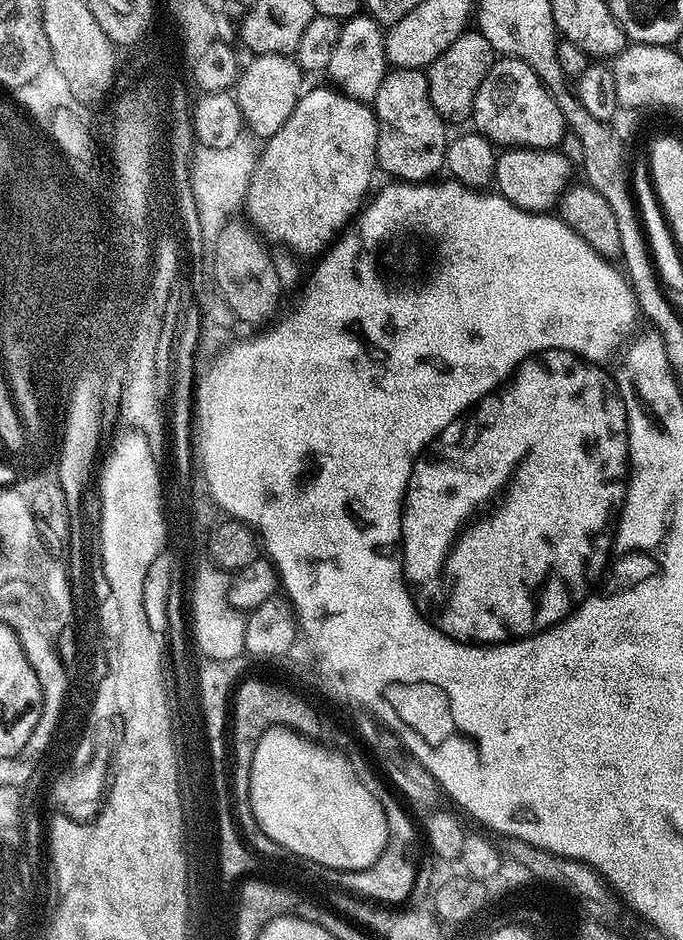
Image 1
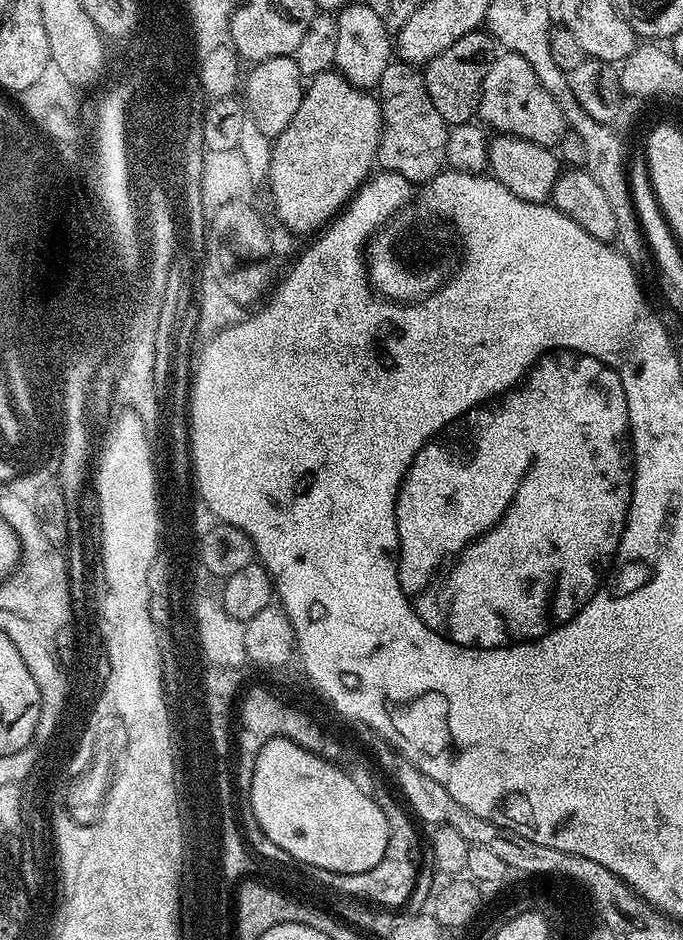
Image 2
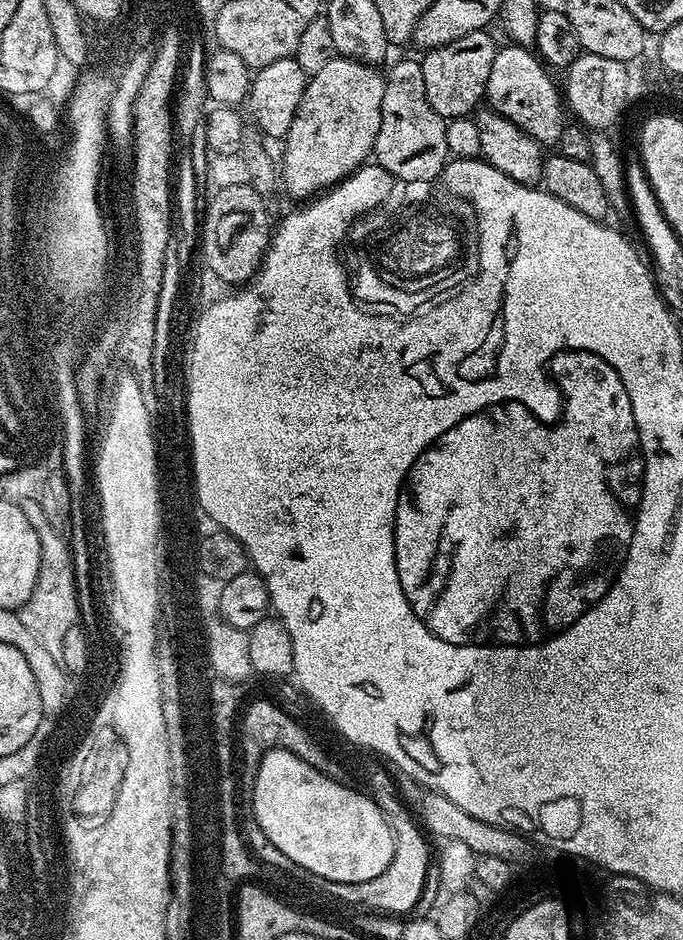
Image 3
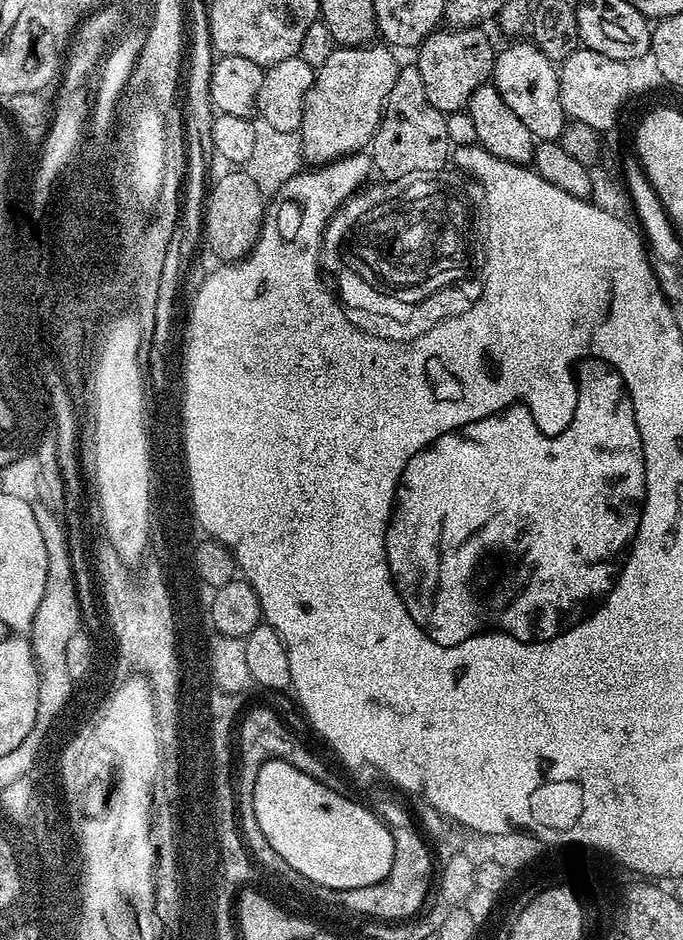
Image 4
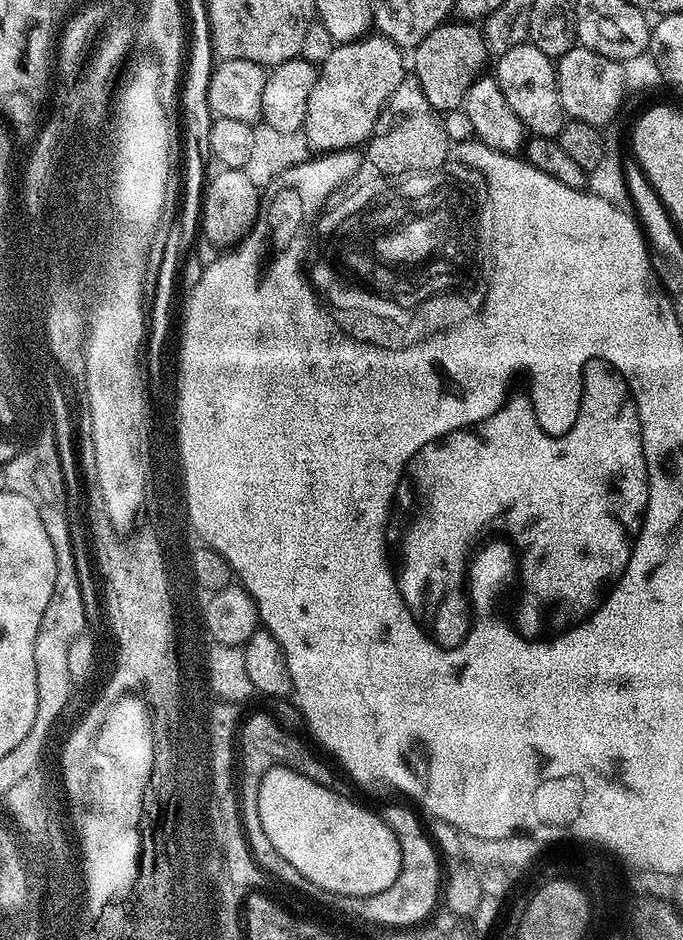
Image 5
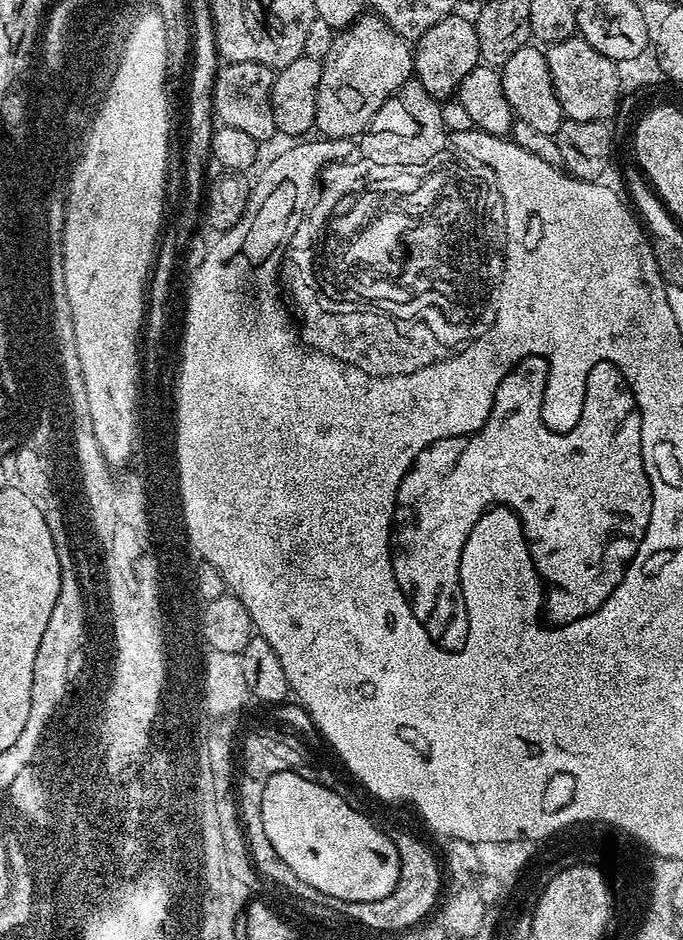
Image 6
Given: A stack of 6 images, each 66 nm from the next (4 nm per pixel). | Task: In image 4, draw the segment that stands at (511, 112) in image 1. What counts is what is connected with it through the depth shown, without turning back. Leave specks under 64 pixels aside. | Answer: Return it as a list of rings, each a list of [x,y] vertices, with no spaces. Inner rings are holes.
[[[525,42],[525,44],[512,44],[509,48],[501,47],[496,54],[496,65],[492,71],[491,83],[496,85],[498,94],[502,94],[502,102],[506,102],[510,110],[514,110],[514,115],[523,122],[526,130],[530,130],[532,137],[537,141],[559,141],[566,123],[560,93],[560,74],[554,61],[546,58],[546,54],[542,54],[542,50],[538,50],[535,44]]]

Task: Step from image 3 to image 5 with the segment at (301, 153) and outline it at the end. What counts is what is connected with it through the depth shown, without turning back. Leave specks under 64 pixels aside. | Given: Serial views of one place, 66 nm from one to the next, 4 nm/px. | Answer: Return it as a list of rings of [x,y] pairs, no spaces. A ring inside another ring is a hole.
[[[365,34],[349,44],[337,44],[330,58],[319,65],[314,90],[310,90],[303,131],[311,147],[323,154],[363,145],[376,129],[384,104],[405,75],[405,53],[390,38]]]

